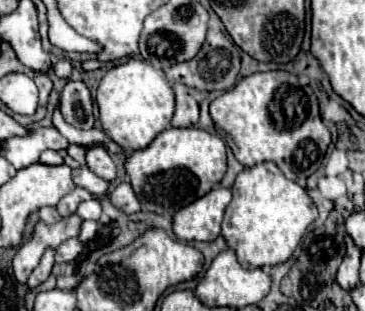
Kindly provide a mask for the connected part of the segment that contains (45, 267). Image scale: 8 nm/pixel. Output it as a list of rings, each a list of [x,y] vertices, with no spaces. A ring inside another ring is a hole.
[[[47,251],[47,253],[45,253],[45,257],[41,259],[41,263],[33,269],[31,277],[27,280],[29,289],[33,289],[33,287],[41,285],[43,281],[47,281],[47,277],[51,275],[51,269],[53,269],[53,251]]]

